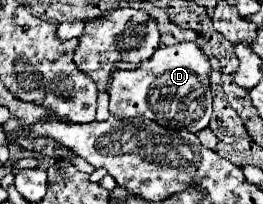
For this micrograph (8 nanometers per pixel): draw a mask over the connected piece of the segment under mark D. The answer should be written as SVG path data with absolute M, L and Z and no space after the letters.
M178 43L160 47L148 61L142 61L134 71L114 71L110 81L110 115L118 119L142 117L166 129L186 129L198 133L208 127L212 113L210 93L210 63L194 43Z

